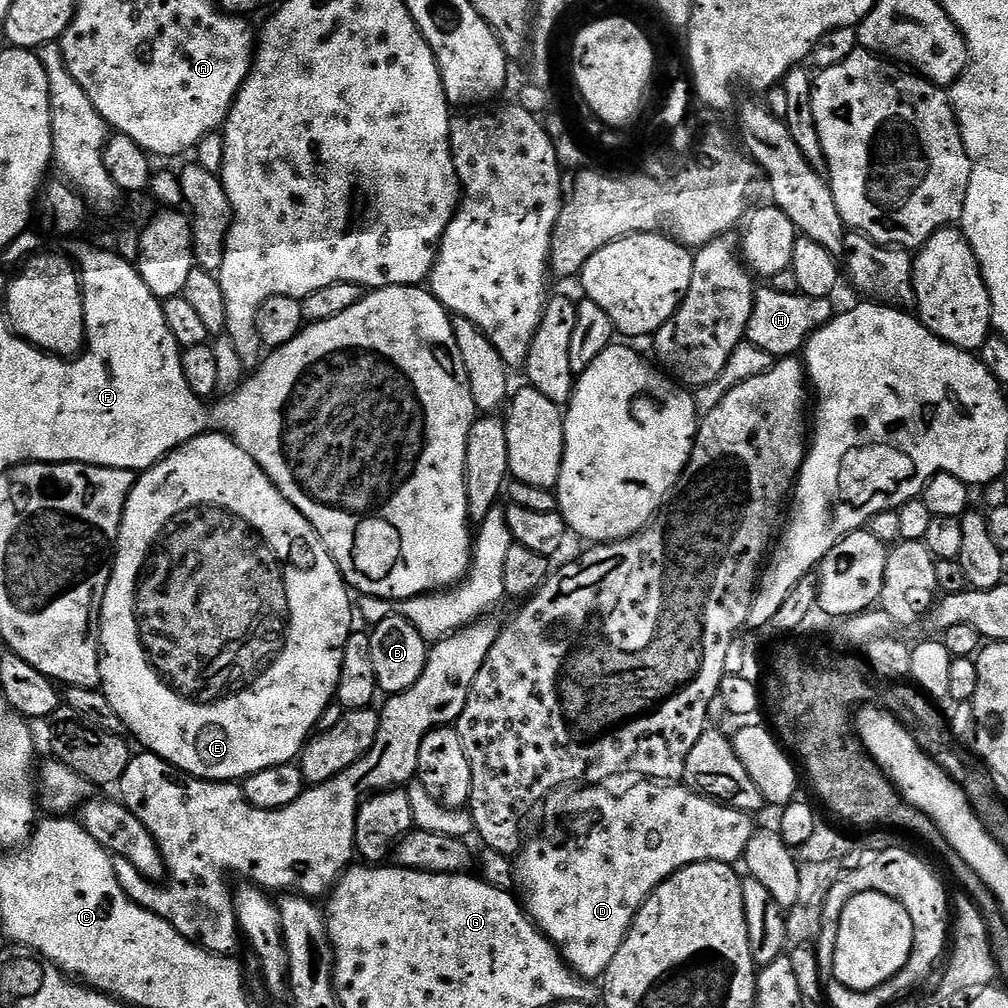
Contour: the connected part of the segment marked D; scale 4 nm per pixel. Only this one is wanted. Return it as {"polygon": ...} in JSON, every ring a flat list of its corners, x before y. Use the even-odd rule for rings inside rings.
{"polygon":[[636,783,640,784,618,794,618,802,604,812,602,826,594,832,580,826,576,818,578,800,571,794,565,795,556,808,560,828,546,829,545,841,532,840,529,844,527,841,514,864,519,887,524,887,522,903,536,927,560,951,565,964,577,976,593,982,599,981,610,962,614,962,614,954,618,954,618,946,622,946,638,910,659,884,678,870,698,862,735,865,743,857,754,831,749,813,725,808,707,796,699,796,683,783]]}

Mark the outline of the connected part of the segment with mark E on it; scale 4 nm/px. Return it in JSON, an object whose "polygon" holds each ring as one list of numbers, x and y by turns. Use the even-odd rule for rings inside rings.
{"polygon":[[196,436,188,444,159,460,154,467,143,469,137,475,136,484,128,495,116,543,116,559,112,561,110,582,106,586,100,611,100,688,110,706,114,706,114,714,122,718,130,736,132,732,131,739,136,739,141,744,141,749,160,756,172,765,177,773,184,775,185,772,196,780,243,781,246,776,258,774,258,770,295,761,304,745,317,731,322,714,335,701,338,678,342,670,343,647,349,634,354,631,354,600,348,595,350,589,345,584,344,576,338,570,334,558,326,550,322,538,314,530,314,526,310,526,306,517,276,489,262,466,258,466,258,462,254,462,254,458,250,458,250,454,246,454,246,450,242,450,242,446,235,444,229,436],[202,504,225,508,228,512,222,513,221,516,215,516,212,512,184,512],[148,660,164,675,165,682,173,689,152,669]]}

